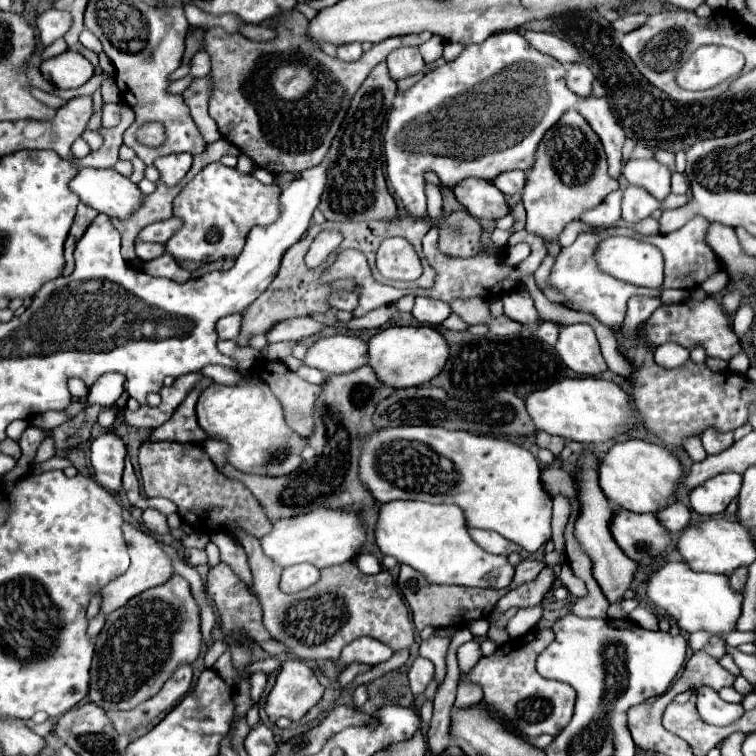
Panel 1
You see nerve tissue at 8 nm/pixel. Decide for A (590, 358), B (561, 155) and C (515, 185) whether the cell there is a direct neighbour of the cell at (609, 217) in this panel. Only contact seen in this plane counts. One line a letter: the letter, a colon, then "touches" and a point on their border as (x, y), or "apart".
A: apart
B: touches (596, 205)
C: apart

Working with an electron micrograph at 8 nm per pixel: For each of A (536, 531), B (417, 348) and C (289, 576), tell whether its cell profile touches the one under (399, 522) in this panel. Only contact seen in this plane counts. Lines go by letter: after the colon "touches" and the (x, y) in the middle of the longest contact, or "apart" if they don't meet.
A: touches (431, 503)
B: apart
C: apart

